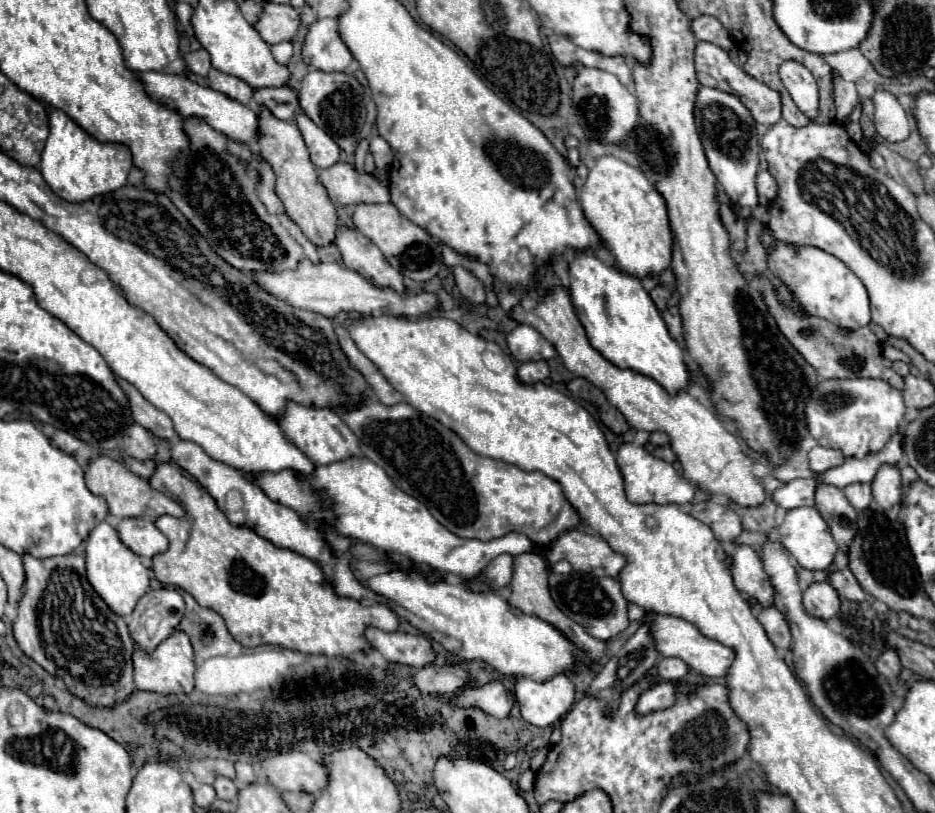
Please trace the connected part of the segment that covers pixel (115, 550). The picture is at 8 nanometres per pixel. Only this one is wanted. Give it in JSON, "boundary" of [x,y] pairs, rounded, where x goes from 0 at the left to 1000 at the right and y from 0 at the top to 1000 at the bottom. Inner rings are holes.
{"boundary":[[[110,640],[99,649],[99,654],[93,662],[91,689],[93,689],[93,711],[97,721],[123,755],[138,758],[149,736],[159,728],[159,701],[151,694],[151,686],[129,667],[119,642]]]}

